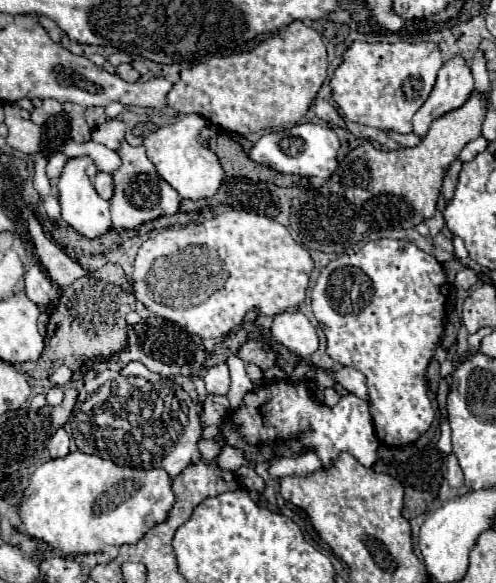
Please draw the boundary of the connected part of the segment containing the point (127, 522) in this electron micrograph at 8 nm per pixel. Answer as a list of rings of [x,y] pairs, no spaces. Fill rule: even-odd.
[[[77,450],[67,454],[65,458],[49,460],[33,472],[29,486],[23,490],[19,516],[27,536],[47,542],[65,556],[77,556],[101,552],[105,546],[123,546],[139,542],[153,526],[157,526],[157,522],[165,522],[169,510],[173,508],[173,502],[175,494],[171,488],[171,478],[169,474],[165,474],[165,470],[117,466],[111,460],[103,460],[95,454],[85,454]]]

